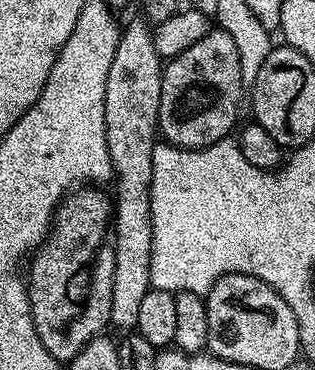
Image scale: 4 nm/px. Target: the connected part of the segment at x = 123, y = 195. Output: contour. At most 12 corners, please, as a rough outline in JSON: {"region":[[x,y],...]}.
{"region":[[138,17],[105,81],[112,328],[151,285],[151,182],[164,60]]}

